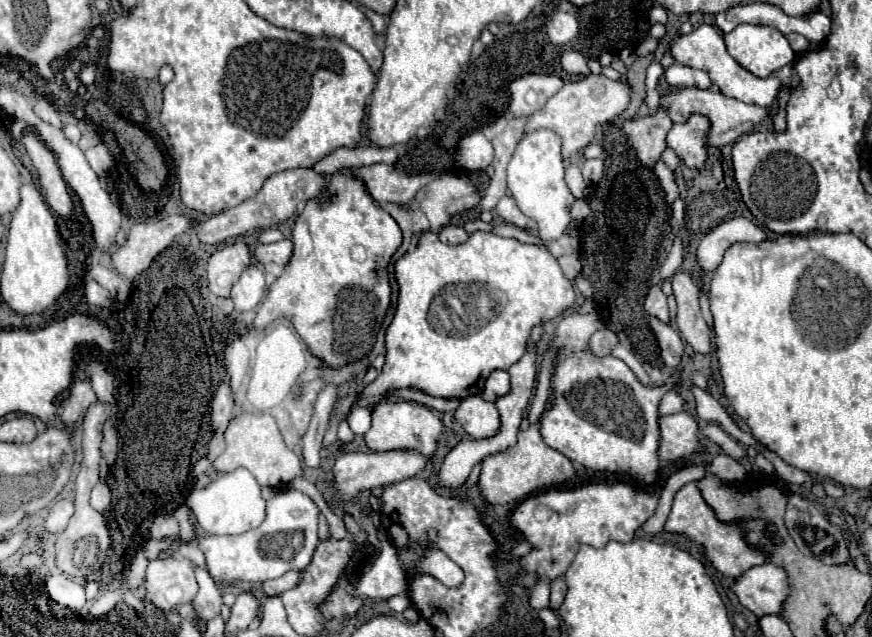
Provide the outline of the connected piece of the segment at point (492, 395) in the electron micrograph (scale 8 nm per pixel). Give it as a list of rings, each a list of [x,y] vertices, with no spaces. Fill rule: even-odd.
[[[493,371],[485,383],[485,391],[483,391],[483,399],[487,401],[495,401],[499,395],[509,393],[509,373],[507,371]]]

